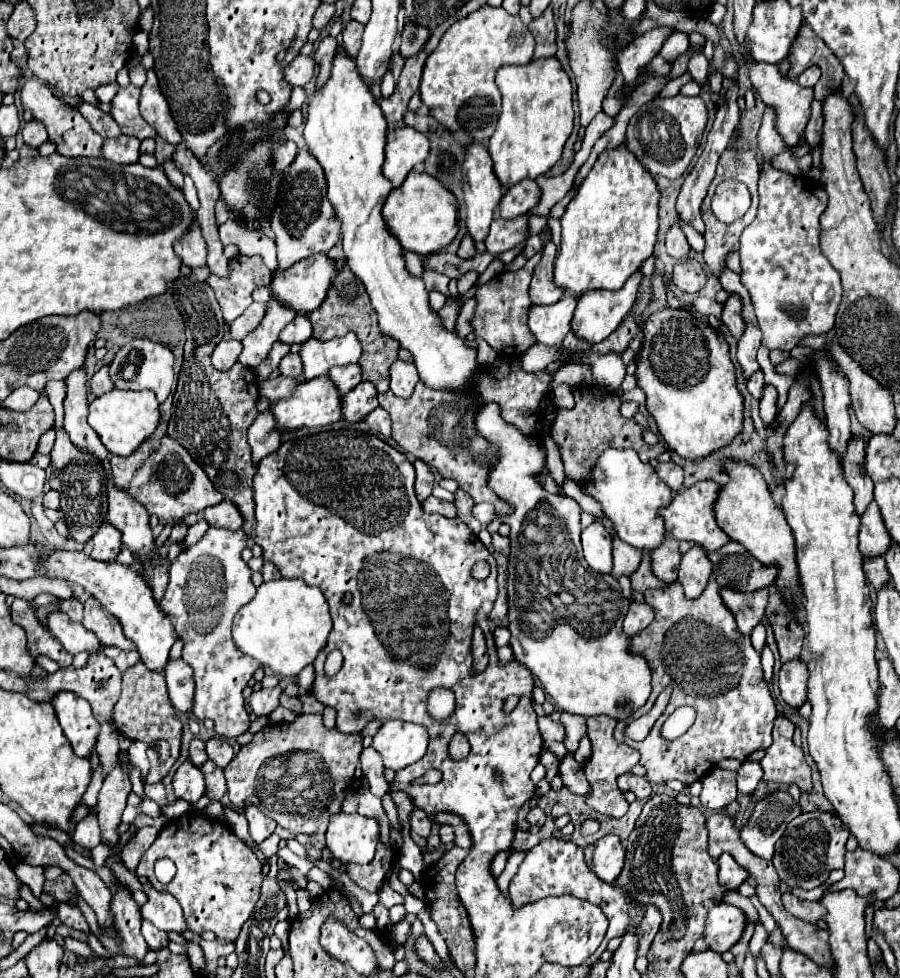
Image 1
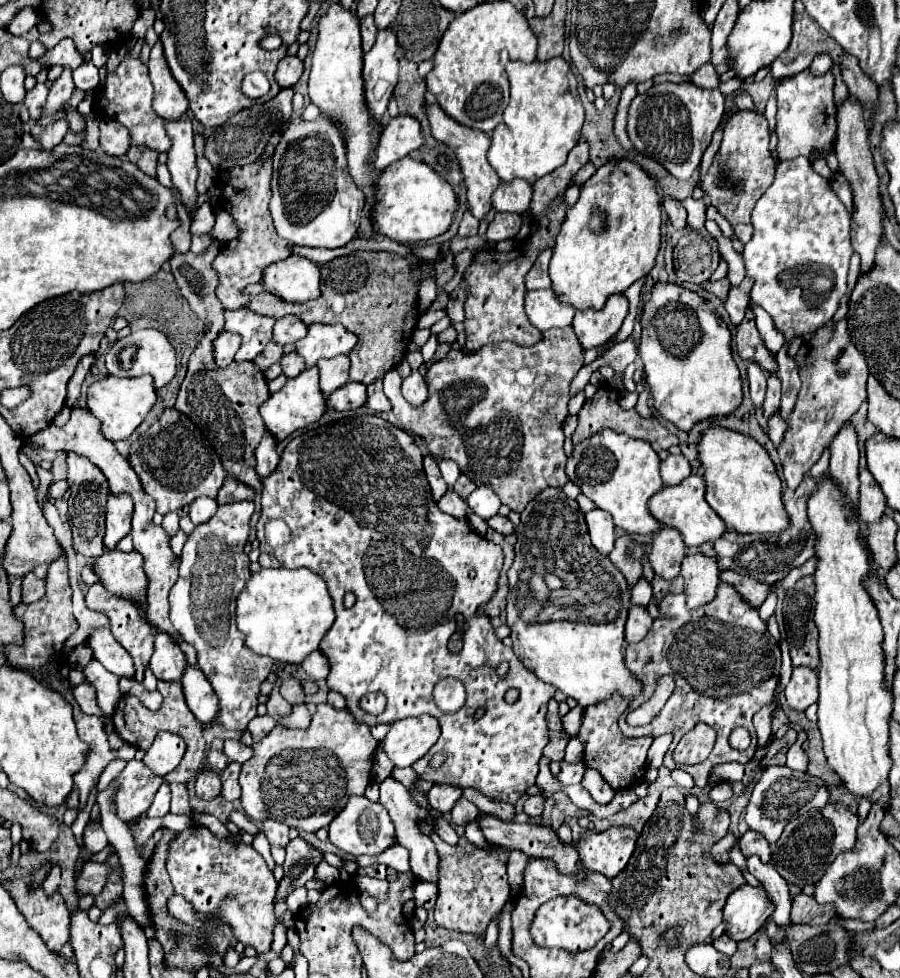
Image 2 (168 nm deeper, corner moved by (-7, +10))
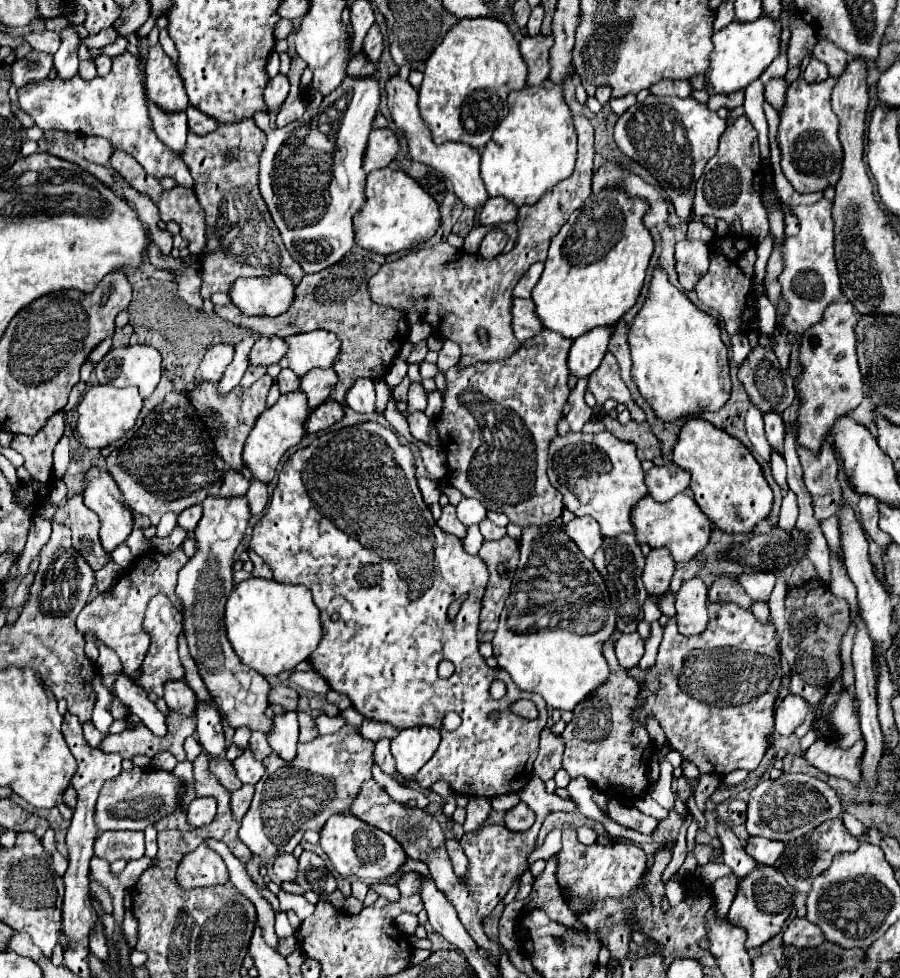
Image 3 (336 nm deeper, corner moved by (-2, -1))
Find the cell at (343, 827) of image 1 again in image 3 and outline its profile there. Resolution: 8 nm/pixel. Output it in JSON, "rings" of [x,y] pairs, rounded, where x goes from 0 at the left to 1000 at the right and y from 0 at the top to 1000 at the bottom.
{"rings":[[[373,832],[356,849],[356,867],[367,877],[371,890],[378,896],[398,896],[404,902],[427,902],[433,896],[442,896],[444,888],[453,879],[447,865],[429,851],[389,834]]]}

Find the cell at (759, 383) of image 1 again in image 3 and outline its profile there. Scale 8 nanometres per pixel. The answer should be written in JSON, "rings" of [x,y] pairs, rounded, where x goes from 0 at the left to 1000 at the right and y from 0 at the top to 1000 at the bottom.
{"rings":[[[853,421],[849,425],[849,434],[851,434],[851,448],[853,448],[856,456],[867,462],[867,458],[871,456],[871,431],[869,431],[869,425],[862,423],[862,421]]]}

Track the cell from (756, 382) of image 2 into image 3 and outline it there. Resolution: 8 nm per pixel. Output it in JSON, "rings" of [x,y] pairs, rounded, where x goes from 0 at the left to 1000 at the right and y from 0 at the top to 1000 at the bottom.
{"rings":[[[833,415],[831,423],[829,423],[829,442],[831,442],[831,448],[838,456],[838,460],[851,470],[856,472],[856,454],[849,446],[849,431],[847,431],[847,421],[840,417],[840,415]]]}

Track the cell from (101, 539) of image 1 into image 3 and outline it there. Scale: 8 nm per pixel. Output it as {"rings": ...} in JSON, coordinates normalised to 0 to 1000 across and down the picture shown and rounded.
{"rings":[[[109,479],[96,483],[96,497],[91,501],[93,515],[107,524],[111,532],[111,552],[118,564],[133,558],[147,544],[147,524],[138,515],[138,507],[124,487]]]}

